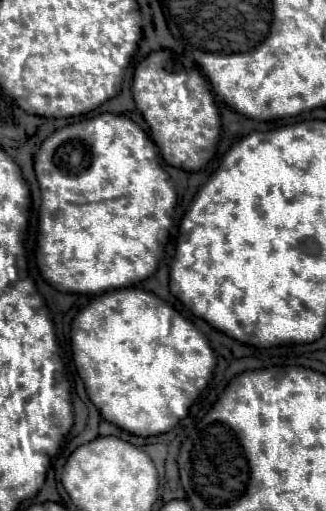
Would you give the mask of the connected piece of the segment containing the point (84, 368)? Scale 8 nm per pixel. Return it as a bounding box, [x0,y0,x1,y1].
[72,287,216,436]

